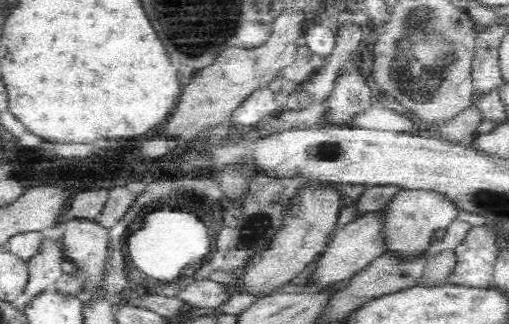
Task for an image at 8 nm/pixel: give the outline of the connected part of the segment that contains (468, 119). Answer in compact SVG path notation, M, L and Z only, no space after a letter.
M470 105L435 129L441 138L452 142L465 142L469 137L475 136L476 129L482 124L482 120L484 120L484 113L474 105Z

